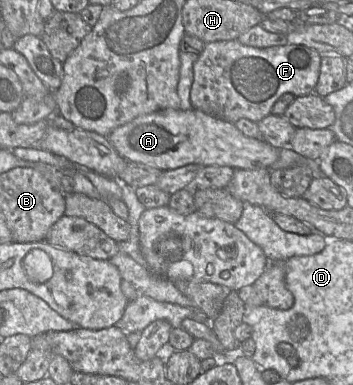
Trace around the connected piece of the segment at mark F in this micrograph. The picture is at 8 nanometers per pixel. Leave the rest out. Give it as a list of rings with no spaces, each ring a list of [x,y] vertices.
[[[237,39],[207,43],[193,65],[191,105],[193,108],[221,120],[235,123],[239,119],[246,118],[258,123],[264,117],[272,114],[274,103],[283,94],[291,93],[297,97],[314,91],[320,74],[321,58],[322,56],[317,50],[299,44],[256,48],[243,45]]]

